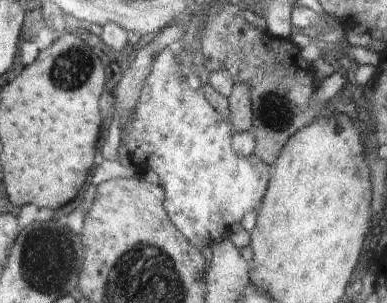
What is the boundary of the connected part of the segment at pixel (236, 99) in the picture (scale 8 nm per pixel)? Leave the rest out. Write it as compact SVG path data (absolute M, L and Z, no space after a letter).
M235 82L228 96L228 119L231 121L233 132L249 131L252 128L252 96L249 84Z

